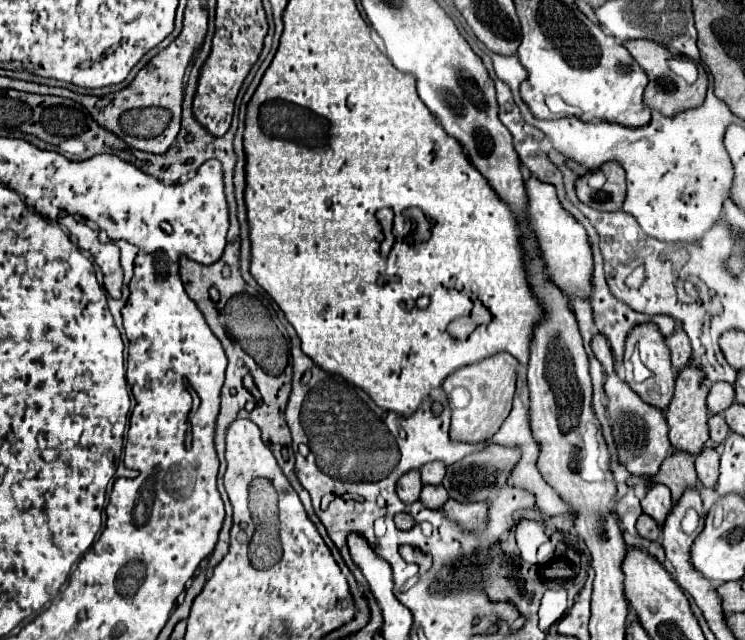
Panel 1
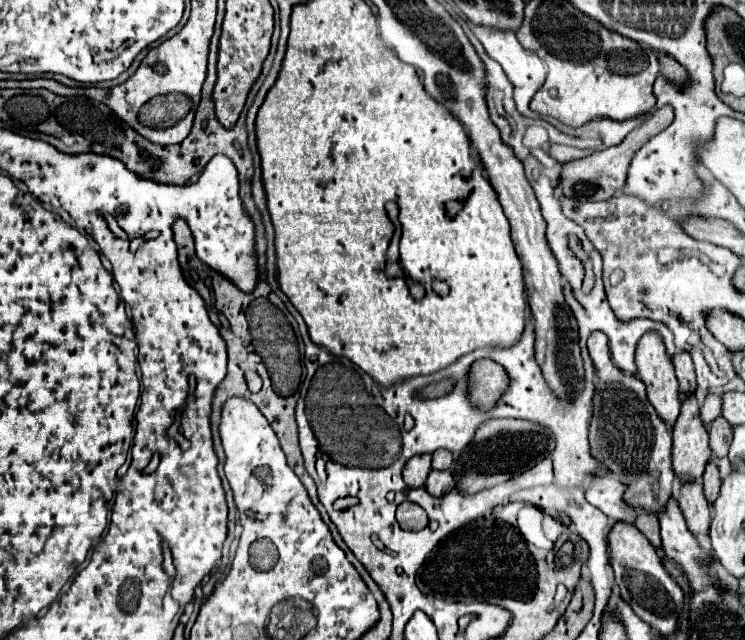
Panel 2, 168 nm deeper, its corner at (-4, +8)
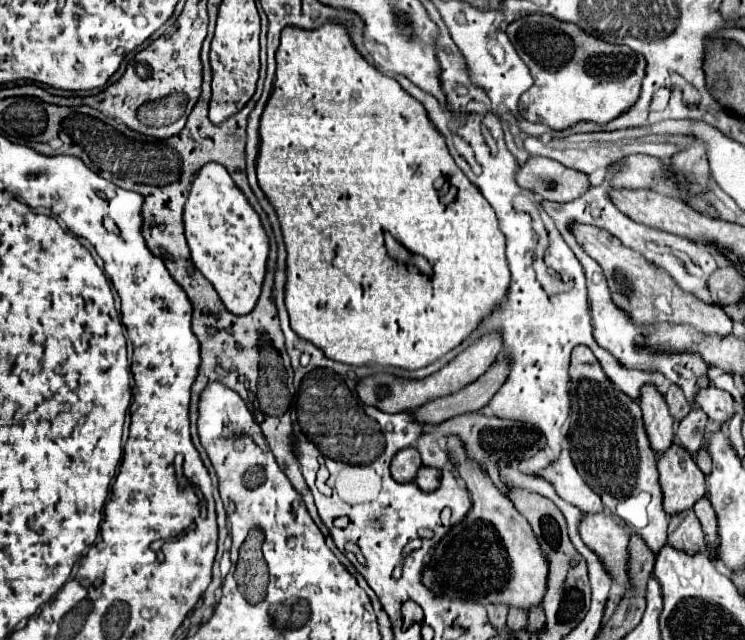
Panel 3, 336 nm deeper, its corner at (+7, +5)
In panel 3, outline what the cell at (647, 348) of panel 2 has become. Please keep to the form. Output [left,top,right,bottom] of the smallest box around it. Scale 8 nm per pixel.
[640,383,674,453]

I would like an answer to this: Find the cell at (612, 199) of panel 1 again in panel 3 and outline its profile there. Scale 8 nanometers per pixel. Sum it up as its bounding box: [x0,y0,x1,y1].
[518,157,590,201]

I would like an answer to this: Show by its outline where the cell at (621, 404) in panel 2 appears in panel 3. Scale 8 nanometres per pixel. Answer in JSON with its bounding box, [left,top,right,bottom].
[570,345,668,553]

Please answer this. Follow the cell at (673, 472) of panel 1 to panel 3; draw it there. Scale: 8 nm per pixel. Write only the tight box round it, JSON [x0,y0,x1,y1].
[668,509,706,555]

